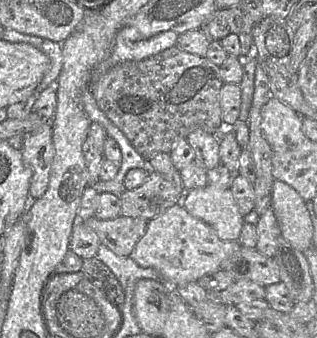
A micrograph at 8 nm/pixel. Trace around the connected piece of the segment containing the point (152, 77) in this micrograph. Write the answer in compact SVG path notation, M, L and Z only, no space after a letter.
M173 46L140 61L120 63L96 75L94 70L90 91L107 118L149 161L159 153L170 153L180 139L186 139L194 130L221 134L225 128L220 107L223 85L217 65Z

